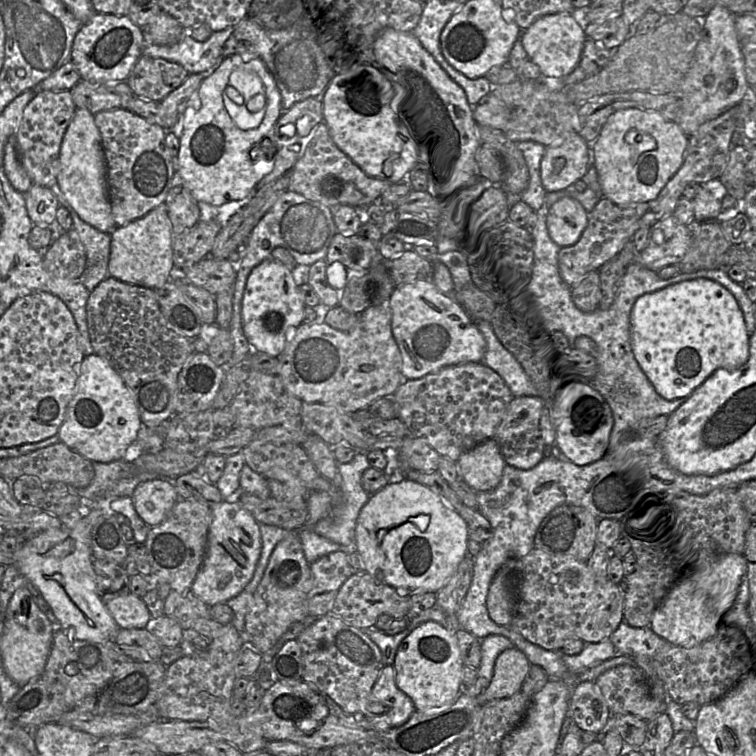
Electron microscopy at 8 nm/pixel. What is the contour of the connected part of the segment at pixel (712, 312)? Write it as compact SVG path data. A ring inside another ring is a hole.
M708 278L669 285L637 298L631 314L631 347L656 392L667 400L688 397L718 368L737 369L749 358L749 334L732 293Z

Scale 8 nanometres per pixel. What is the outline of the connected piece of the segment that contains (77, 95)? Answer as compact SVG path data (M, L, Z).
M80 81L71 90L77 108L90 111L93 115L105 110L124 107L135 95L126 81L118 83Z

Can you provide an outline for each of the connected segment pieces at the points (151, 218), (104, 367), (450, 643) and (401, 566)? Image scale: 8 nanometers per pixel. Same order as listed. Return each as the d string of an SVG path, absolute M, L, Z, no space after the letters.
M160 204L146 215L111 232L109 276L150 289L162 287L174 274L173 234L166 205Z
M93 353L85 356L79 367L75 394L67 407L65 419L57 434L60 441L91 462L110 463L125 458L130 452L131 445L139 438L141 427L142 422L138 407L122 378L99 355Z
M429 620L418 624L400 643L393 663L397 687L408 695L415 711L432 712L449 706L461 693L462 668L460 650L455 631L449 631L436 621Z
M399 476L371 494L361 508L356 522L355 543L352 549L361 555L366 573L373 579L393 587L399 594L411 596L426 592L437 594L468 554L467 543L466 522L442 496L405 476Z

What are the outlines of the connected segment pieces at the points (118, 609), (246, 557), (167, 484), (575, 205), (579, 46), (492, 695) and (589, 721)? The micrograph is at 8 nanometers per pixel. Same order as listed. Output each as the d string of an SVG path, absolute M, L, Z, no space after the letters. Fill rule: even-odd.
M129 593L104 601L106 608L121 629L143 629L151 614L142 598Z
M222 500L211 509L206 551L192 592L209 607L237 596L253 577L261 553L260 524L238 501Z
M155 478L137 485L132 501L139 517L149 526L165 520L179 500L173 479Z
M571 195L556 201L547 216L547 228L551 239L559 247L575 245L588 225L588 212Z
M585 10L544 15L523 30L522 45L528 58L540 68L542 78L563 78L577 67L587 39L584 23L580 19Z
M516 647L502 651L495 660L493 677L488 687L476 699L484 703L507 698L519 692L531 664L525 654Z
M583 681L571 690L569 716L583 731L598 734L607 724L610 710L594 681Z

